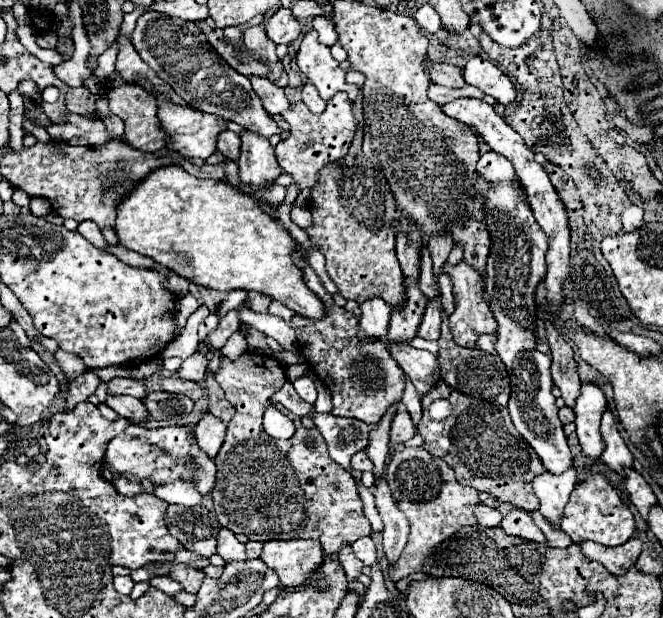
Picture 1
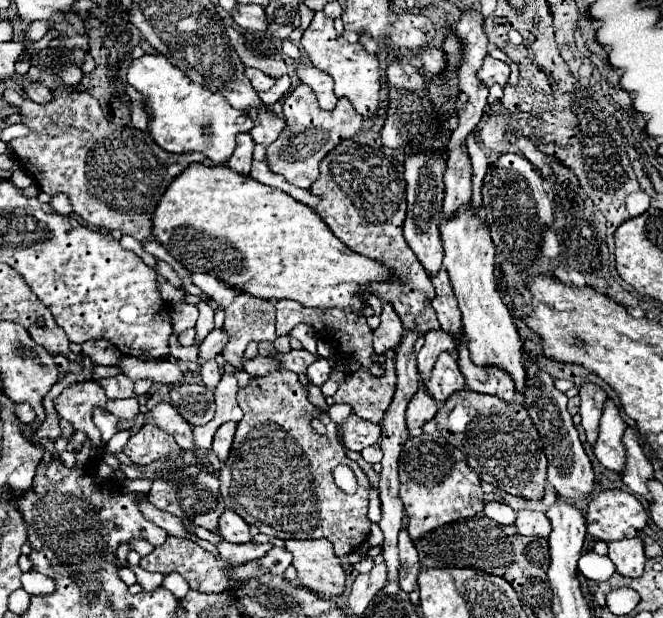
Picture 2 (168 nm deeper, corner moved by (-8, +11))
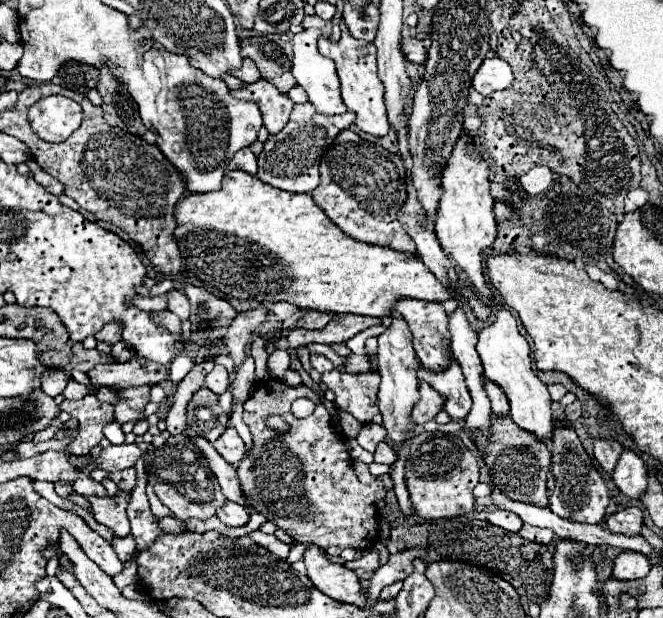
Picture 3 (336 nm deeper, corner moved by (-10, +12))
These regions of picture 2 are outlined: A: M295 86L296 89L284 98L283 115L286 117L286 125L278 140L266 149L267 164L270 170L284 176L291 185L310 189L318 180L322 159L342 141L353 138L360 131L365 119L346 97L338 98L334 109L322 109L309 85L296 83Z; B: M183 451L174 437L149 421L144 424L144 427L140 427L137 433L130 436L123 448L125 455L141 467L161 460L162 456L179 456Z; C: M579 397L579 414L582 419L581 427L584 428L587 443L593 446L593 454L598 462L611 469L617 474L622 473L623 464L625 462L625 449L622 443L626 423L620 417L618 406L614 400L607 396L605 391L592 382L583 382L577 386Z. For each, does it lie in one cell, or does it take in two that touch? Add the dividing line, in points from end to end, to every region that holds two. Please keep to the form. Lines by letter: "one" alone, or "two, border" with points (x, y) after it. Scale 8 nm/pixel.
A: one
B: one
C: two, border (607, 396), (602, 402), (597, 434), (593, 445)

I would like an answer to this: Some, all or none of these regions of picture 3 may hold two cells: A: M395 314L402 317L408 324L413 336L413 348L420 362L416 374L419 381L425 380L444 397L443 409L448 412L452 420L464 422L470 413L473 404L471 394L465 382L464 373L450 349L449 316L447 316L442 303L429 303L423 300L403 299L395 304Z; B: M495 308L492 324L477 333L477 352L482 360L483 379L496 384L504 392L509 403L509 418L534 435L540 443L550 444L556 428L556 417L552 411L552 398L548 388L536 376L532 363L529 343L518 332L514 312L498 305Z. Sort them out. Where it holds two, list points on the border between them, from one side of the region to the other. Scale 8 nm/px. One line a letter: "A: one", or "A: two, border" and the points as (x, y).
A: two, border (452, 358), (448, 366), (441, 371), (434, 372), (421, 367)
B: one

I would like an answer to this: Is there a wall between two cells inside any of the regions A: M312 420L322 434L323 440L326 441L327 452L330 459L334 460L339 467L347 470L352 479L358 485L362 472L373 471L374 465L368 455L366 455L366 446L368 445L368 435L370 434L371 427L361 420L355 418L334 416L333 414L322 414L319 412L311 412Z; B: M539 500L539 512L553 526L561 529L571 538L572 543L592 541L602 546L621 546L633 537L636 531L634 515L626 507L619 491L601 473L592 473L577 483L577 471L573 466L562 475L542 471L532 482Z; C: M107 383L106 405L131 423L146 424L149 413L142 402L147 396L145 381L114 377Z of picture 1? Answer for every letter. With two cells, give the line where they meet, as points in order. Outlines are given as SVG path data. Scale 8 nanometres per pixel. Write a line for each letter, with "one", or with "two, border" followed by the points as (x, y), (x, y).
A: two, border (364, 451), (358, 451), (350, 459), (350, 464), (361, 473)
B: two, border (577, 483), (562, 510), (561, 528)
C: two, border (108, 396), (123, 394), (141, 399)

